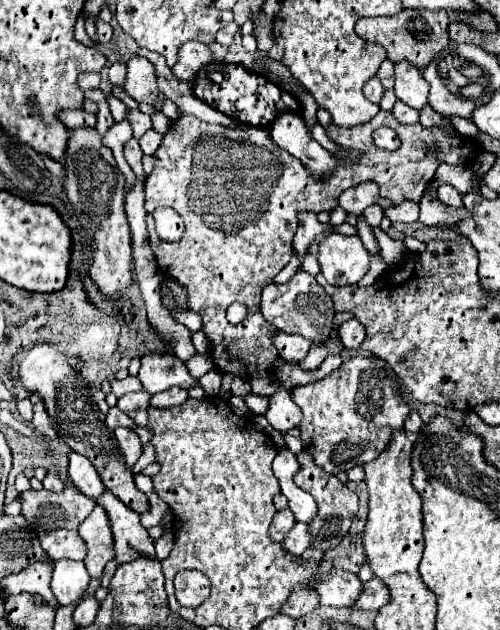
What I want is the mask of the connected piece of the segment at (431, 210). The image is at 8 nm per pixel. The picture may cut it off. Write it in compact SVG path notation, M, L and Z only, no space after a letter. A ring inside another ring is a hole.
M431 184L427 188L427 194L423 194L419 206L421 206L419 222L425 226L455 226L457 222L461 222L473 214L465 206L451 208L447 204L443 204L437 198L437 186L435 184Z

